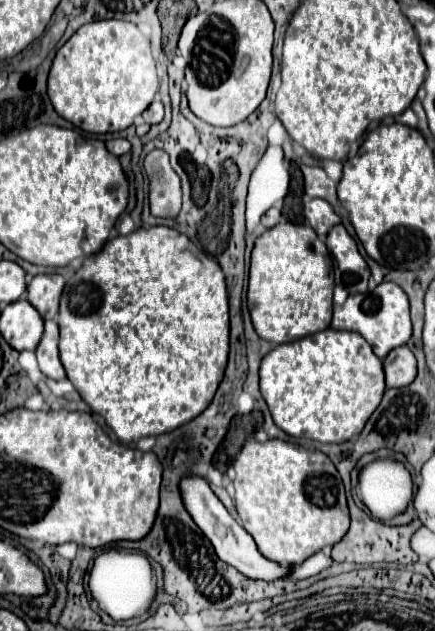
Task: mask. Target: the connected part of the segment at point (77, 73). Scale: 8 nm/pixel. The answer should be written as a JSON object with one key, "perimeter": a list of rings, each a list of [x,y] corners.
{"perimeter":[[[113,19],[93,21],[77,29],[75,35],[57,51],[47,81],[47,93],[55,111],[75,127],[97,135],[123,131],[129,125],[133,125],[133,119],[151,105],[157,89],[159,89],[159,77],[149,39],[137,29],[137,25]]]}

